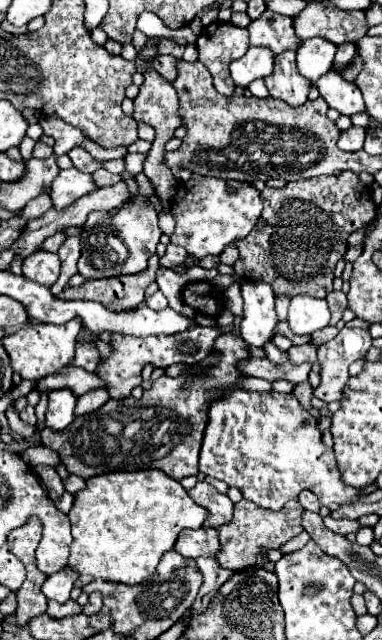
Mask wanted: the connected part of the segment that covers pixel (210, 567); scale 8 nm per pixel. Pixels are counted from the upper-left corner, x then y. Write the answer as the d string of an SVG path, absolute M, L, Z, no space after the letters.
M199 557L199 559L197 559L197 567L199 567L201 575L203 575L203 585L201 585L199 595L197 595L195 603L193 603L193 611L195 611L195 613L203 613L203 611L207 609L211 597L219 591L219 587L221 587L229 577L233 577L237 571L233 571L233 569L223 569L223 567L219 565L219 561L215 561L215 559L205 559L205 557Z

